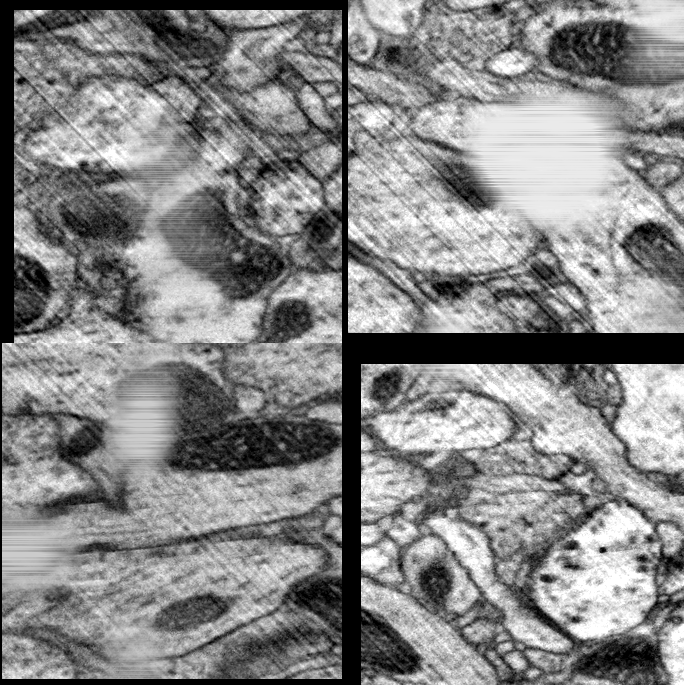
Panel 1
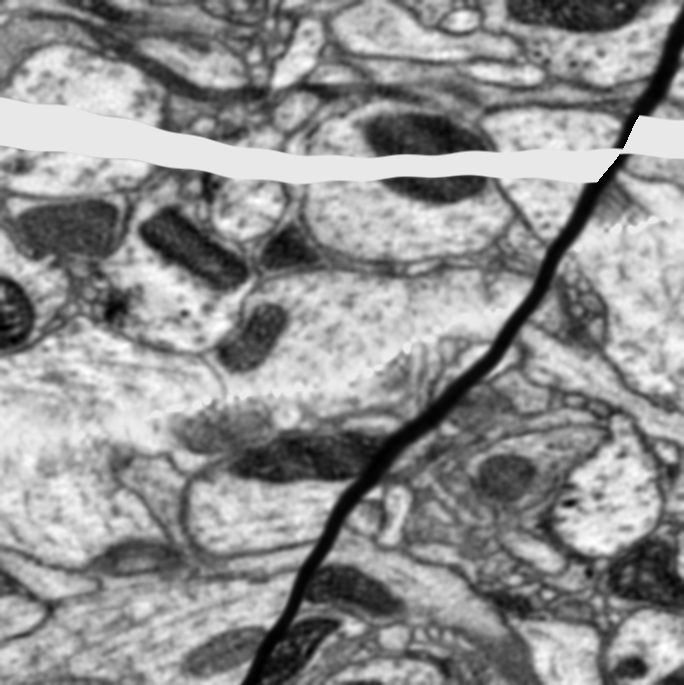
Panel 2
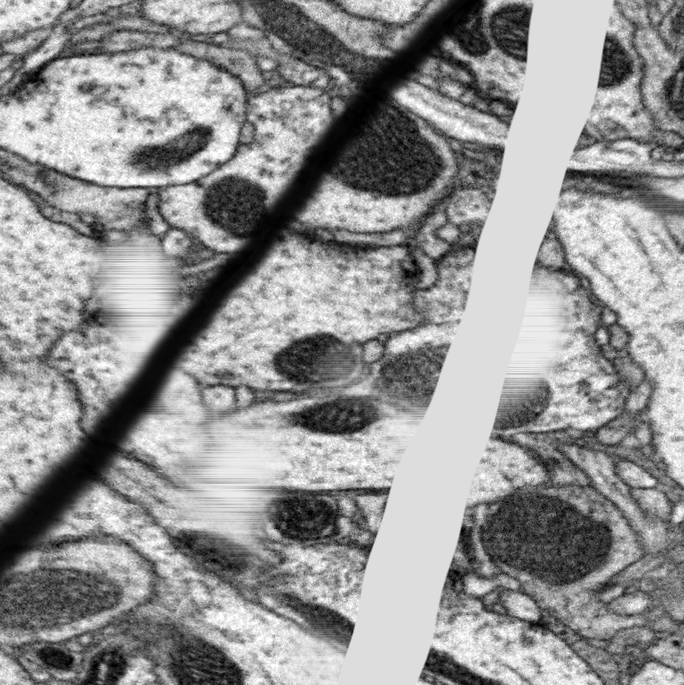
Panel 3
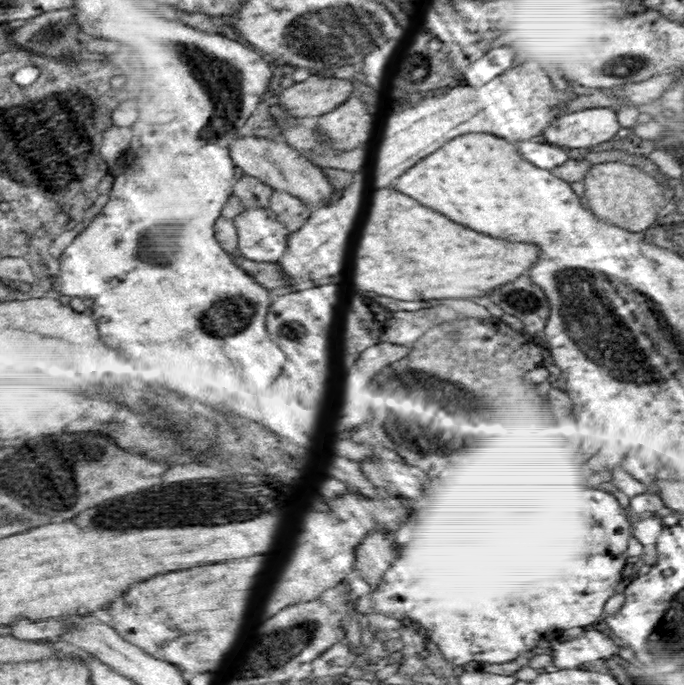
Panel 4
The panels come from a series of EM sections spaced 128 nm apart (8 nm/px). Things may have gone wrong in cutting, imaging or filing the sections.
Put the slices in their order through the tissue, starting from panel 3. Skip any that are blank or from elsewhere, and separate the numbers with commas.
3, 2, 1, 4

